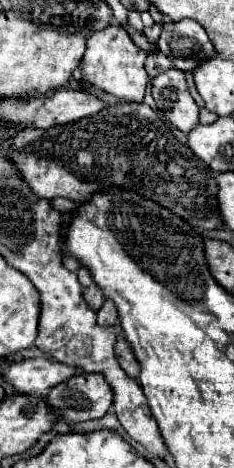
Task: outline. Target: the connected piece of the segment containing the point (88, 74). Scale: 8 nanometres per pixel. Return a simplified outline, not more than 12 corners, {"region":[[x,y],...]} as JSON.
{"region":[[119,24],[91,34],[83,80],[143,102],[145,52]]}

